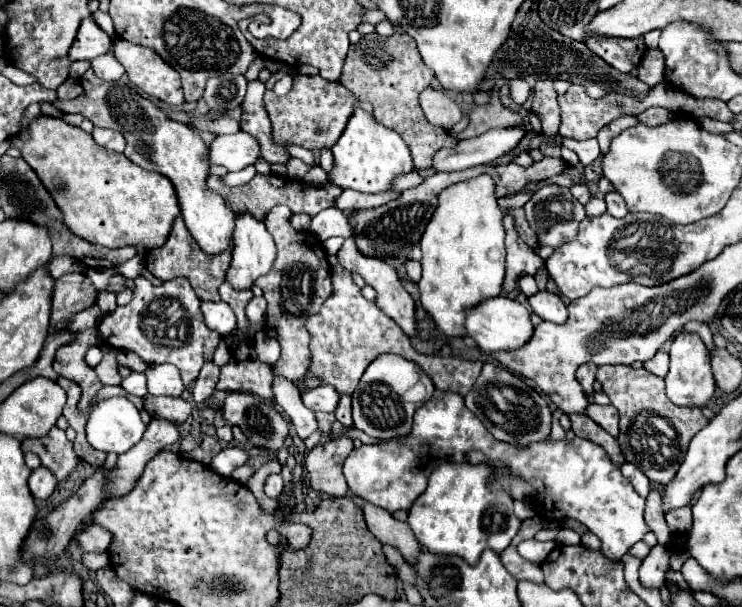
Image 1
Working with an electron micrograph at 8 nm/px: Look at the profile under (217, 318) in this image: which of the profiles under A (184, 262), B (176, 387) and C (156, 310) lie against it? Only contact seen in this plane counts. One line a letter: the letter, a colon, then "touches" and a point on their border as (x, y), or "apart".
A: touches (210, 301)
B: apart
C: touches (205, 322)

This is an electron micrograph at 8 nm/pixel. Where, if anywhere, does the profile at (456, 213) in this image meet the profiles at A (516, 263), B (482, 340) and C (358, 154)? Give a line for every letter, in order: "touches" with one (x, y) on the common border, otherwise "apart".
A: touches (505, 249)
B: touches (473, 306)
C: apart

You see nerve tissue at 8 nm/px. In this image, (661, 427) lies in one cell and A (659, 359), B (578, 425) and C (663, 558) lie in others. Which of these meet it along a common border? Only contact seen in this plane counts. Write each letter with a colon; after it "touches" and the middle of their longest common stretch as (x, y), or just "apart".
A: touches (653, 373)
B: touches (620, 448)
C: apart

